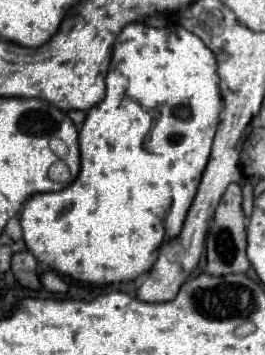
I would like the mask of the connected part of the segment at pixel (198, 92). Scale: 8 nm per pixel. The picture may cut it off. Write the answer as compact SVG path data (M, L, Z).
M143 22L129 23L127 27L123 27L123 31L119 33L119 37L115 41L113 59L111 59L111 67L107 73L107 93L101 103L97 103L93 109L89 109L85 123L83 123L83 129L79 131L79 149L81 149L79 177L63 191L33 195L27 201L27 205L23 207L23 213L21 213L23 239L25 239L25 245L29 247L29 251L35 255L35 259L45 263L47 267L51 267L57 273L63 273L63 275L69 275L77 281L93 285L133 281L139 275L151 271L151 267L157 259L157 253L149 253L149 251L157 251L167 241L167 239L163 239L163 223L175 221L175 237L179 235L179 231L183 227L185 215L193 203L201 175L203 175L205 165L209 161L211 143L215 137L215 129L219 125L219 113L221 113L221 93L219 93L215 55L209 51L209 47L205 47L205 43L201 43L201 39L197 39L197 35L185 31L175 22L170 22L170 26L161 29L147 27L147 25L143 25Z

